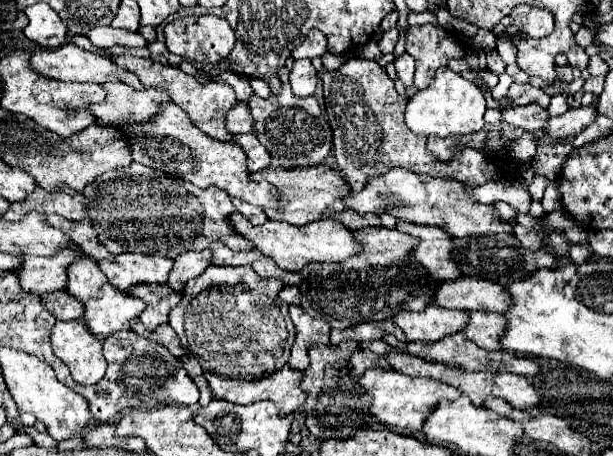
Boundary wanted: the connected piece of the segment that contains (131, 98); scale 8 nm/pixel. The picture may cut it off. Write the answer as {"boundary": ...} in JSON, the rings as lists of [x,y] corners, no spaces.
{"boundary":[[[104,83],[106,99],[102,103],[88,105],[88,110],[102,123],[114,123],[118,119],[148,121],[162,101],[170,101],[164,89],[146,87],[142,91],[126,83]]]}

